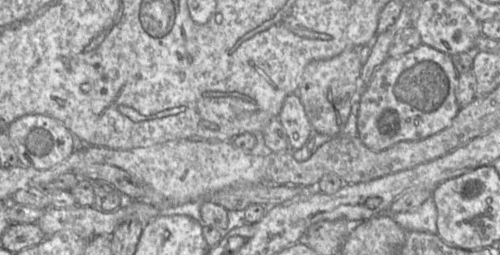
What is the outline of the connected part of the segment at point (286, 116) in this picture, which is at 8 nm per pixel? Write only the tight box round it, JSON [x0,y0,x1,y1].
[278,92,312,149]

